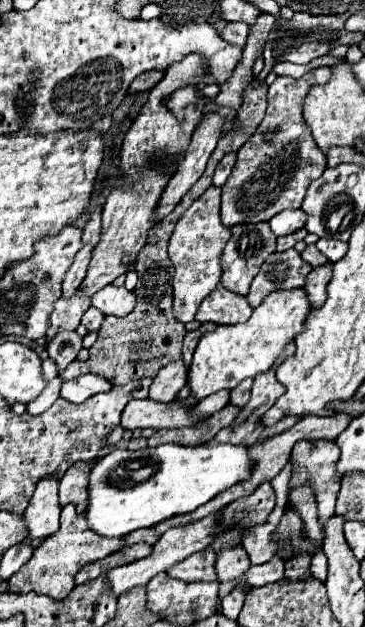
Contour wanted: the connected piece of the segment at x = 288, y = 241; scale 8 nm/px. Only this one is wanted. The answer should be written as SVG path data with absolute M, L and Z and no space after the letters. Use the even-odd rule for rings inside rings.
M299 229L299 231L295 231L295 233L277 237L277 251L287 251L287 249L291 249L297 241L305 239L305 235L307 235L307 231L305 231L305 229Z

